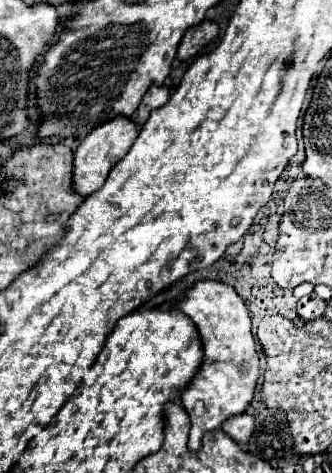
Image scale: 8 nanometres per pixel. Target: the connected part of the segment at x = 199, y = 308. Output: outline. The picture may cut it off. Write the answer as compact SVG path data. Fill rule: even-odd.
M198 280L182 294L182 302L176 308L182 314L188 314L188 318L194 322L204 350L202 366L180 394L180 404L188 412L192 424L188 448L196 452L200 450L204 432L218 430L224 420L242 414L252 402L258 380L258 352L250 332L248 308L230 284Z

